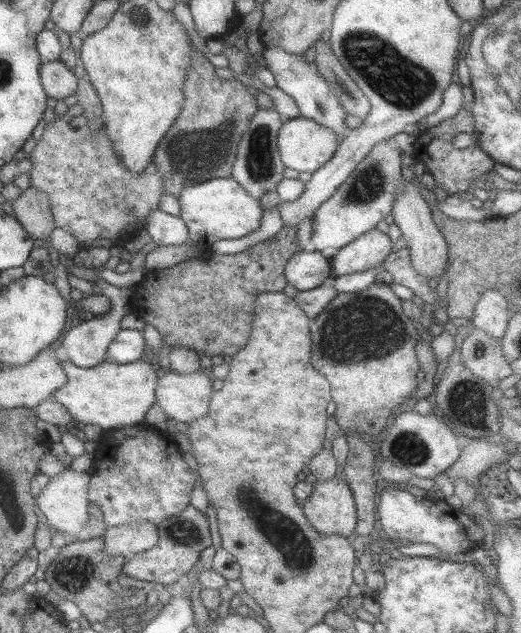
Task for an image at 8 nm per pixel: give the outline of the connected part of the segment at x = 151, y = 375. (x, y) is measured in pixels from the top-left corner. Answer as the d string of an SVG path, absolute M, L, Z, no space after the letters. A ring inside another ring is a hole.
M68 360L62 362L62 369L66 371L68 382L52 394L52 400L64 405L74 420L99 426L104 432L144 423L146 413L157 402L158 374L152 362L117 364L108 360L92 368L82 368Z

